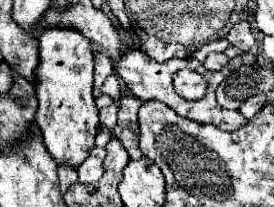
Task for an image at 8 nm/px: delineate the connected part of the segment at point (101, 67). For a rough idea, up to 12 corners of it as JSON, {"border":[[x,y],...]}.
{"border":[[95,52],[95,88],[113,74],[113,64],[103,52]]}

